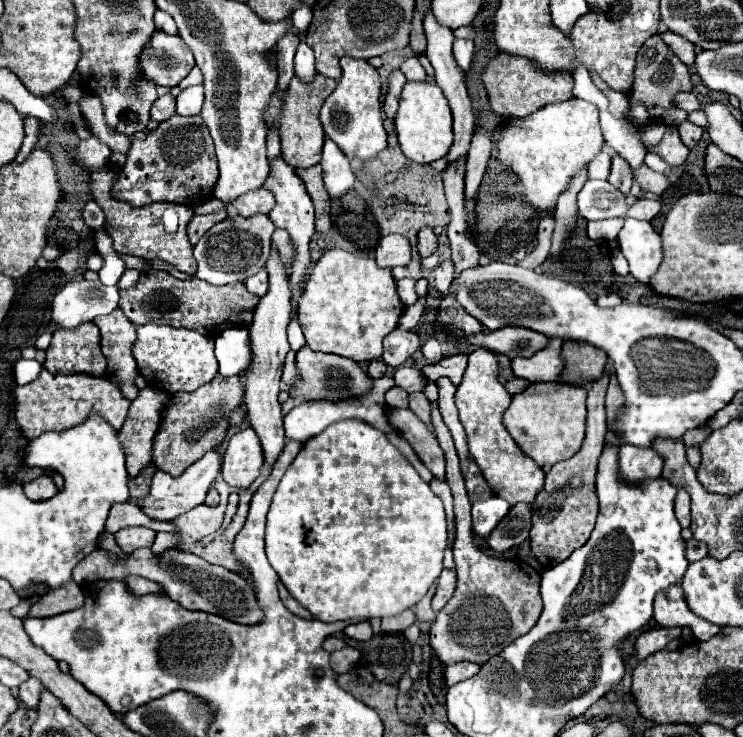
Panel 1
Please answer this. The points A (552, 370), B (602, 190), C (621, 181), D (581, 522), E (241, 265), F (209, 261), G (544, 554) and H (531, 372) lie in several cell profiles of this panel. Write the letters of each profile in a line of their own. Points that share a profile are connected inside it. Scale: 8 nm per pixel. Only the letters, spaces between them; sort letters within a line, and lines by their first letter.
A H
B
C
D G
E F

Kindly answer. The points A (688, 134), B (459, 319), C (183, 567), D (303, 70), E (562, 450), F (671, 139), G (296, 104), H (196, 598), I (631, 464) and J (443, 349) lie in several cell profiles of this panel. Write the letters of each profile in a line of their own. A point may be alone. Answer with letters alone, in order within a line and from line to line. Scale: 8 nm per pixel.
A
B J
C H
D
E
F
G
I

